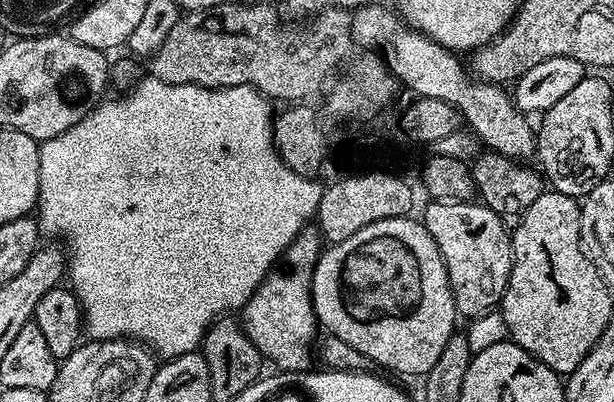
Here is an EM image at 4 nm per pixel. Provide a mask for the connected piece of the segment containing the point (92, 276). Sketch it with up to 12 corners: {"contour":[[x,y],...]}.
{"contour":[[253,86],[39,143],[92,340],[201,349],[315,215]]}

